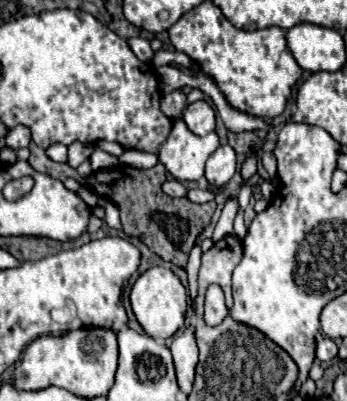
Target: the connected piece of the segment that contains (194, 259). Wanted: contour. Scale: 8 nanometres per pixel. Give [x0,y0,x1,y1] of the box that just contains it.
[186,245,202,301]

